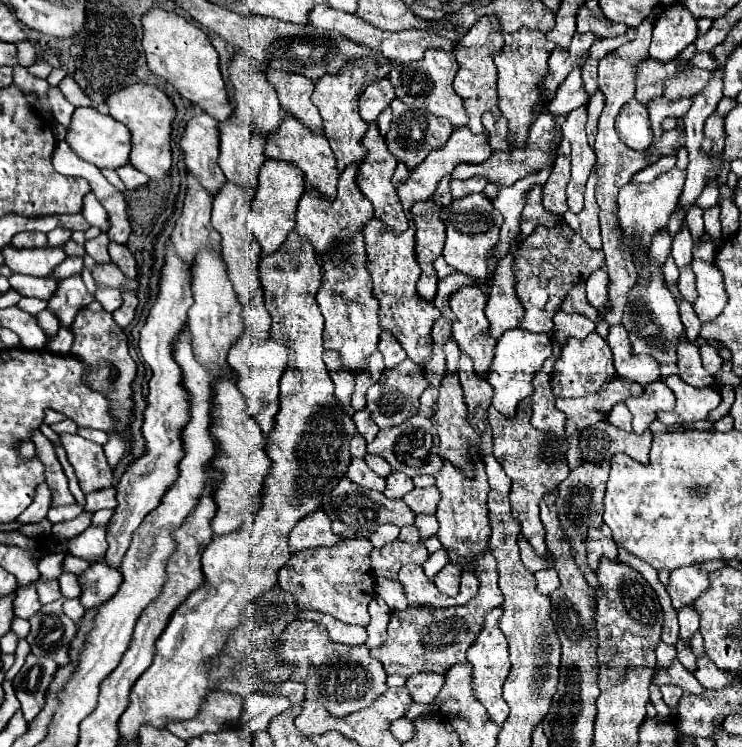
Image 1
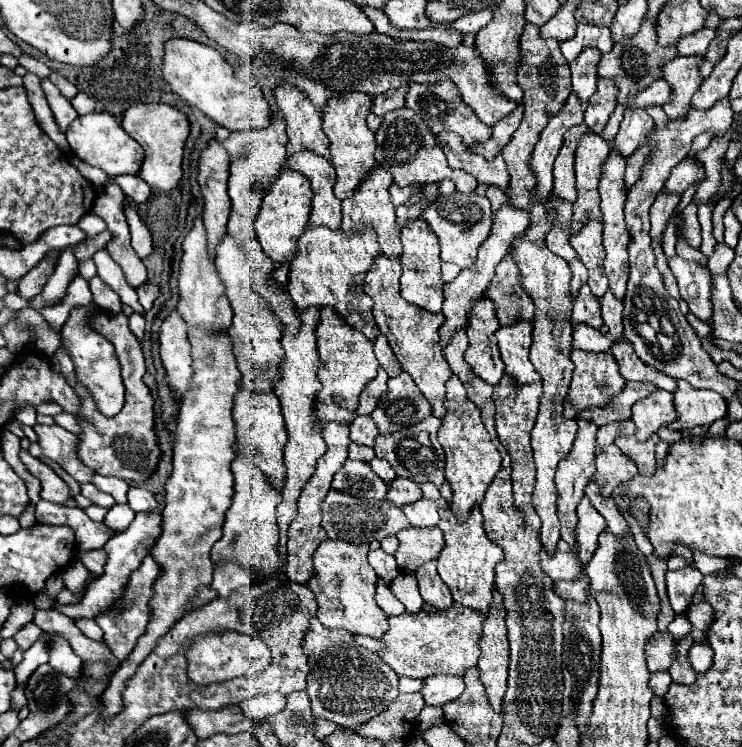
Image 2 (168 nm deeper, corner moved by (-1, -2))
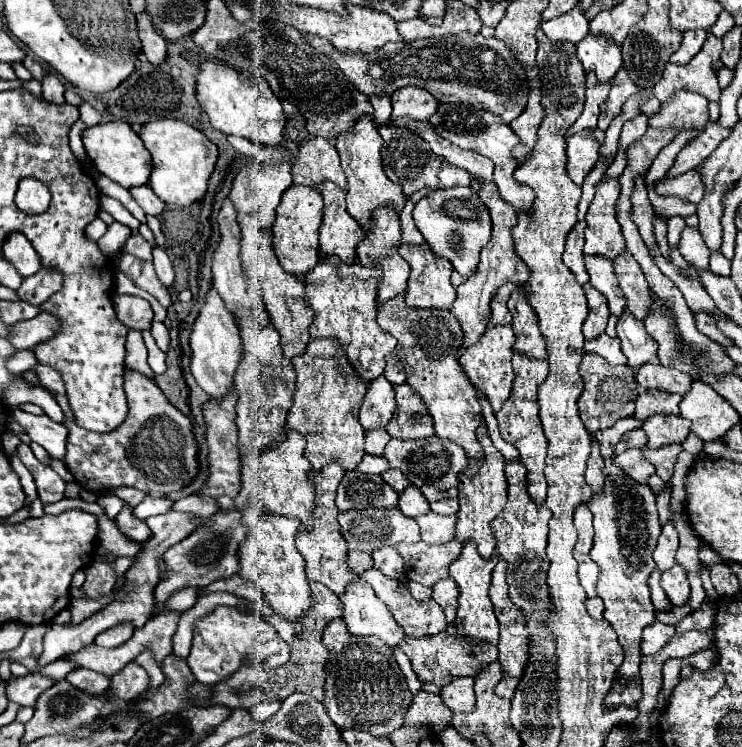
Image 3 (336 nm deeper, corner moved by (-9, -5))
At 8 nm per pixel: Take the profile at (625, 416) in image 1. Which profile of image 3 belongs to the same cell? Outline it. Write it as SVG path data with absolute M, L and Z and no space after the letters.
M637 428L637 430L631 430L631 432L621 436L621 440L615 446L615 454L625 452L627 448L643 448L645 444L647 444L647 436L645 436L645 432L641 428Z

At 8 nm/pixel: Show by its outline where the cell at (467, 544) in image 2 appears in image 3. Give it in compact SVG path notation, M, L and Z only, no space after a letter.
M467 542L459 554L457 560L451 562L449 566L449 574L451 578L457 582L459 586L459 608L457 608L457 630L459 634L465 636L473 636L479 640L489 640L489 642L497 642L499 636L499 624L497 618L493 614L493 606L491 606L491 598L489 598L489 586L491 586L491 572L495 568L495 562L499 558L493 554L489 560L483 560L477 554L477 546L473 542Z

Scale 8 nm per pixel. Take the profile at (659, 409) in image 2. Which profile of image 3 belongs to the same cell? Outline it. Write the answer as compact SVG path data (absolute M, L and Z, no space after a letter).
M653 414L651 418L647 418L647 422L643 422L643 430L649 438L647 448L659 448L665 444L673 444L673 442L683 442L689 434L691 422L687 422L681 416L673 416L673 414Z

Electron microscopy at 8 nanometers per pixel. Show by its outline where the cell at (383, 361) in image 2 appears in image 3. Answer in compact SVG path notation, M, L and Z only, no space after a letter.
M389 354L387 356L387 366L383 376L391 382L391 384L405 384L405 368L401 364L401 360L397 358L397 354Z

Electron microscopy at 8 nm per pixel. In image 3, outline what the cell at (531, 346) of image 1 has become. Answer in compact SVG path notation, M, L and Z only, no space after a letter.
M517 288L515 294L511 294L509 312L513 314L511 326L515 332L513 352L527 358L545 358L547 352L543 350L543 336L539 334L539 324L535 322L533 310L523 298L523 288Z

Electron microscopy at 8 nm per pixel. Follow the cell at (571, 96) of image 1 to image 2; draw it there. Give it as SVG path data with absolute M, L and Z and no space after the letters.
M593 47L593 49L581 51L577 55L577 59L573 59L569 63L571 75L573 75L573 91L583 101L587 101L595 93L595 89L597 89L599 59L601 59L601 51Z

